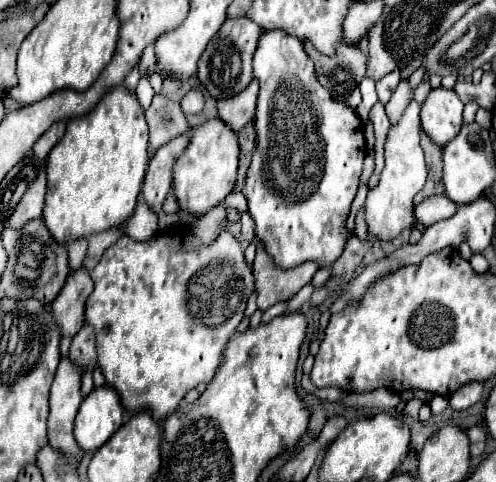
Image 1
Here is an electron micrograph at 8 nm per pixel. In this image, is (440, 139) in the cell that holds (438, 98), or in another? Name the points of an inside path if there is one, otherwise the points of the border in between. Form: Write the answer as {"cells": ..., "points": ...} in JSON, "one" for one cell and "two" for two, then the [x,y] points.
{"cells":"one","points":[[438,129]]}

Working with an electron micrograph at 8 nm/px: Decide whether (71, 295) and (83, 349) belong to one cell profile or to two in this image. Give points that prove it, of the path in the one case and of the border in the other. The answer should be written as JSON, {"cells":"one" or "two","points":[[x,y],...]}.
{"cells":"two","points":[[73,337],[78,333],[78,330],[80,330],[80,328],[82,328],[82,326],[85,323]]}

